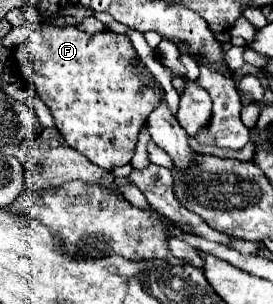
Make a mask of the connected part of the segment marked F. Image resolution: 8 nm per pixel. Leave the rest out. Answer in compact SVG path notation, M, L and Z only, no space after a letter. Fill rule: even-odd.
M43 23L19 49L31 59L31 83L43 103L49 107L55 119L55 127L65 137L67 145L107 171L121 165L129 165L143 123L165 97L165 91L157 81L149 81L147 85L145 73L141 73L141 69L147 67L133 49L129 37L113 33L109 29L103 33L85 33L75 25L57 27L51 23Z

